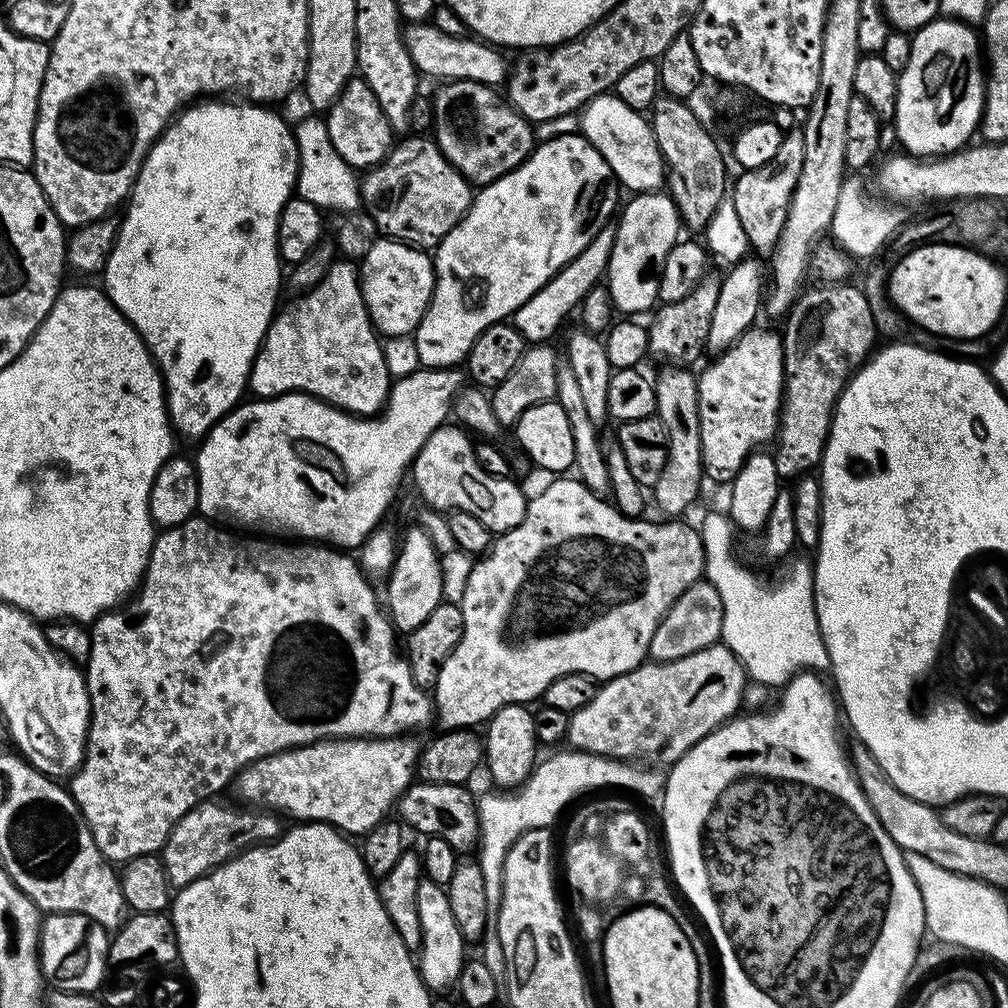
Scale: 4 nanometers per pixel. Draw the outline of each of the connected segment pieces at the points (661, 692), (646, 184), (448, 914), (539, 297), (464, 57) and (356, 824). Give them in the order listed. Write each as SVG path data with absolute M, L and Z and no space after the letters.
M723 642L711 644L694 654L686 654L686 658L645 662L626 674L601 683L594 698L569 715L566 740L572 743L569 745L573 749L593 752L595 756L610 756L613 760L629 762L661 760L665 766L671 766L695 744L702 742L702 738L727 724L741 711L740 699L747 684L750 680L743 664Z
M614 94L595 96L579 113L579 131L606 158L612 167L613 177L630 192L639 194L659 189L666 178L664 156L652 132L652 125L641 113L630 110L626 102Z
M424 878L418 886L416 901L418 902L418 926L422 926L422 938L418 949L420 976L429 993L444 994L447 988L455 989L456 979L466 959L464 953L466 941L462 930L458 930L458 922L454 922L454 900L448 895L445 885L435 884L433 880Z
M615 227L605 228L602 233L602 243L593 242L582 254L576 255L554 279L535 292L519 310L513 313L510 322L520 331L524 341L532 346L544 346L551 341L548 339L563 326L563 319L567 314L575 311L585 294L605 275L611 254L607 248L614 250L615 237Z
M431 23L408 24L403 29L402 39L406 50L412 59L412 66L417 70L423 70L428 64L428 72L436 76L440 72L441 81L476 80L479 84L500 86L506 80L506 68L504 72L504 60L499 56L495 47L481 42L476 38L461 38L443 33L442 30L433 27Z
M401 734L398 736L385 736L383 738L333 738L331 740L317 740L315 744L304 744L300 748L290 748L286 752L275 752L269 756L261 756L260 759L248 764L237 772L234 781L234 789L241 796L243 803L248 806L259 806L264 810L275 810L277 813L285 814L289 812L295 819L300 822L323 822L331 824L333 828L341 833L347 834L352 838L363 837L365 832L369 832L374 826L378 826L389 815L388 812L397 807L400 795L406 791L414 782L416 776L416 760L420 756L422 749L421 741L411 740L411 735Z

